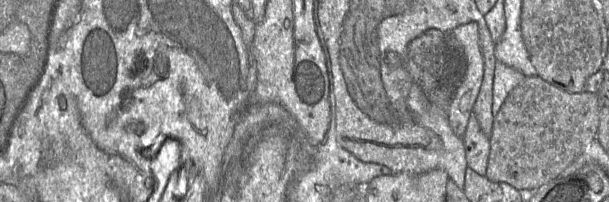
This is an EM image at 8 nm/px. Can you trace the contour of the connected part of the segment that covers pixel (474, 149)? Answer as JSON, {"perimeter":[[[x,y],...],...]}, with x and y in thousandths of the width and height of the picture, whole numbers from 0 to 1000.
{"perimeter":[[[777,559],[770,579],[760,703],[768,832],[796,871],[805,752],[805,683],[793,653]]]}

